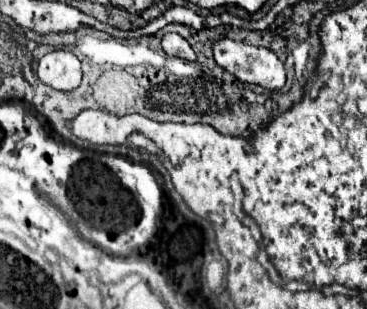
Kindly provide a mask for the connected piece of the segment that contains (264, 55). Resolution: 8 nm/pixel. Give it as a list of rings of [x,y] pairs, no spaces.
[[[219,38],[213,42],[215,62],[245,84],[259,84],[269,90],[281,90],[285,84],[285,66],[269,48]]]

